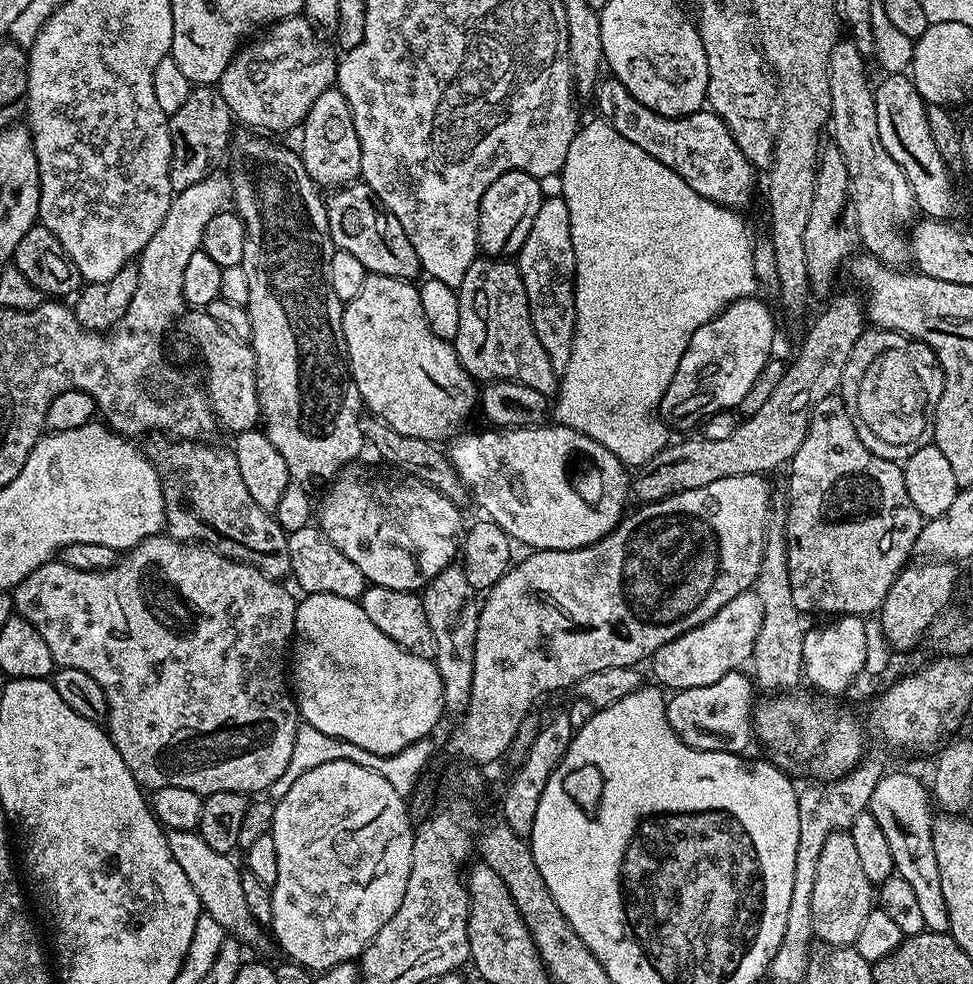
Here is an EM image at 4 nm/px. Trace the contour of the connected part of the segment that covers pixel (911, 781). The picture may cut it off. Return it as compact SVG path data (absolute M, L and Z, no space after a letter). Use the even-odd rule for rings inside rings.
M887 773L875 787L869 811L872 812L886 834L890 854L894 857L895 873L910 882L918 907L921 908L924 927L931 932L948 932L949 914L943 897L942 878L939 877L938 858L935 857L932 822L932 798L927 788L908 774Z

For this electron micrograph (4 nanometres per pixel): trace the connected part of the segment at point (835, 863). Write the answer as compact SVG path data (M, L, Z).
M847 830L830 834L822 854L818 854L818 874L814 874L814 894L810 898L817 941L839 948L855 945L866 914L874 907L874 885L868 881L854 847L854 838Z

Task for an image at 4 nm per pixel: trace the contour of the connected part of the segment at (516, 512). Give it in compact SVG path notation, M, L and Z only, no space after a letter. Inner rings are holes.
M545 422L539 424L537 428L499 429L492 426L487 430L489 432L465 431L463 434L457 435L450 444L450 459L458 470L462 482L468 487L469 497L474 501L474 504L476 500L477 506L484 511L481 513L498 526L502 526L504 533L512 537L517 545L525 544L525 549L528 550L539 550L541 548L546 550L574 550L575 548L585 548L594 542L598 542L606 534L613 532L616 525L624 519L626 509L629 507L629 505L627 506L628 496L630 500L630 472L626 465L612 454L606 446L602 446L602 442L596 442L594 438L590 438L578 430L555 422Z

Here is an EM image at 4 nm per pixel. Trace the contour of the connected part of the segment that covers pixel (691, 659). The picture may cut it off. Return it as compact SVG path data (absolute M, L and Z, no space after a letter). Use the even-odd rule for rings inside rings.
M755 591L739 592L722 606L722 610L718 610L718 614L702 622L702 626L686 630L650 657L655 683L668 690L710 686L718 682L718 678L743 669L752 659L754 638L758 638L761 626L762 602L758 602Z

